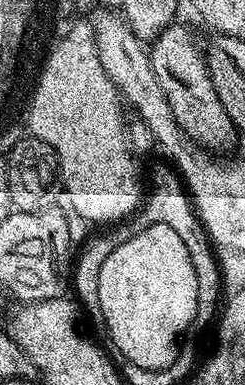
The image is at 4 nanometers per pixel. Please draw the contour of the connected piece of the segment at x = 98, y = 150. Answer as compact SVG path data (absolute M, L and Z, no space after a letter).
M78 22L52 52L53 65L45 72L32 118L37 135L59 149L59 180L64 195L69 195L70 206L83 219L105 224L101 226L124 221L138 211L143 188L141 192L135 153L127 139L127 120L125 124L121 113L123 100L107 70L103 70L103 62L99 62L92 23Z

